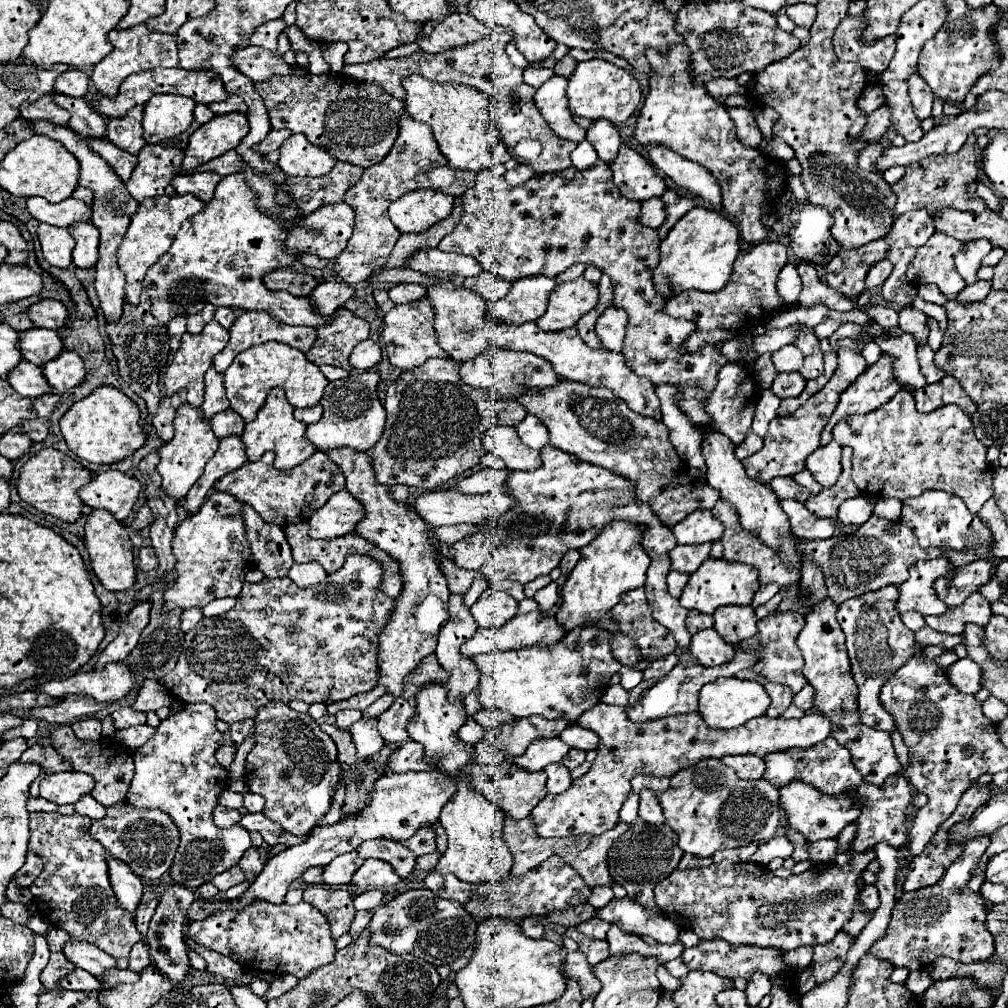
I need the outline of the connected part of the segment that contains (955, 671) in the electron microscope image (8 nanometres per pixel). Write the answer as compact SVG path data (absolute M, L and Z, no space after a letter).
M961 658L949 666L947 676L951 684L955 684L955 688L959 688L963 694L977 694L981 690L983 670L971 658Z

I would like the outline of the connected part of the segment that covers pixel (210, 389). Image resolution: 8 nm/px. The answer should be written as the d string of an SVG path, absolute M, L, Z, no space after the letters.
M211 366L205 372L205 402L201 410L205 412L205 418L213 418L217 412L223 412L229 408L229 400L225 396L225 386L223 386L223 374L215 372Z

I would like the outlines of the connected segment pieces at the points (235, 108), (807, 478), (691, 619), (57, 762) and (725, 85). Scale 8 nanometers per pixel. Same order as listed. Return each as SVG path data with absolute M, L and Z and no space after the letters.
M227 96L227 100L213 102L209 108L215 114L229 114L229 112L243 112L243 114L247 114L247 106L243 104L243 98L239 98L239 96Z
M801 470L801 472L799 472L799 474L795 474L793 478L795 478L801 486L805 486L811 494L819 494L819 492L823 490L823 488L819 486L819 482L817 482L817 480L807 472L807 470Z
M691 610L689 616L687 616L687 630L691 634L697 634L697 632L707 630L707 628L713 628L713 624L715 624L713 616L707 616L707 614L701 614L701 612L695 612L695 610Z
M37 744L37 746L27 748L21 756L21 762L39 762L41 764L41 774L31 784L31 796L39 796L40 782L45 778L45 774L71 770L71 762L67 762L51 744Z
M715 78L715 80L707 82L705 88L707 88L707 92L709 92L713 98L717 98L717 100L723 100L723 98L727 98L727 96L731 96L731 94L745 94L745 92L739 88L737 80L727 80L727 78Z

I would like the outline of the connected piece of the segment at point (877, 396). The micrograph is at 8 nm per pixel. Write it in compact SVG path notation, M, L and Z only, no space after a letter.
M883 354L873 366L869 366L863 376L859 376L843 394L841 400L831 416L831 420L825 424L821 434L821 444L829 444L833 440L831 430L833 426L851 414L869 414L877 410L879 406L887 404L897 392L901 390L901 384L897 384L893 376L893 358Z

